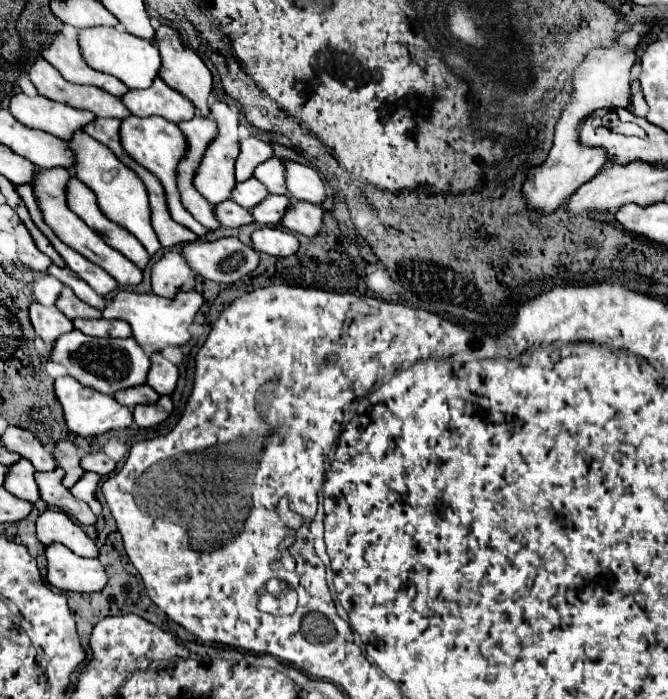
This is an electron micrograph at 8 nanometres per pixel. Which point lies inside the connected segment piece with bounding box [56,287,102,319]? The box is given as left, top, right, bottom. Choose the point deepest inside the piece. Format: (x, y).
(68, 303)

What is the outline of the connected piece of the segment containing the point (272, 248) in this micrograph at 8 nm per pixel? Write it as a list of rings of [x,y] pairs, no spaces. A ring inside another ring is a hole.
[[[264,227],[252,233],[252,245],[260,253],[268,253],[274,257],[288,257],[298,251],[298,239],[278,227]]]

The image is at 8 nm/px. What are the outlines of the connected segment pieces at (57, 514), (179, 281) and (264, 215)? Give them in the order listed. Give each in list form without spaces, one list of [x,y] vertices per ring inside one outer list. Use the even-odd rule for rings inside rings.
[[[46,509],[40,513],[36,519],[36,533],[44,545],[58,541],[80,557],[98,557],[98,547],[94,541],[62,511]]]
[[[166,251],[152,267],[152,291],[162,297],[174,297],[176,291],[194,289],[194,273],[184,257],[176,251]]]
[[[268,195],[250,213],[252,213],[254,221],[260,225],[278,225],[280,217],[284,215],[284,209],[288,205],[290,205],[290,199],[286,195]]]

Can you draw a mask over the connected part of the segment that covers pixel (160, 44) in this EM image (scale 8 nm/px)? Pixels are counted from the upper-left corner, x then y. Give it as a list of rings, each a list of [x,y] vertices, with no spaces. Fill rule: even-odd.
[[[160,23],[154,29],[152,45],[160,51],[160,59],[162,59],[162,67],[160,67],[158,75],[172,89],[176,89],[182,95],[186,95],[196,105],[196,109],[200,109],[202,115],[208,117],[208,97],[210,97],[210,91],[212,91],[212,73],[208,71],[208,67],[204,65],[204,61],[182,43],[182,39],[180,39],[180,35],[178,35],[178,31],[174,27],[164,25],[164,23]]]

